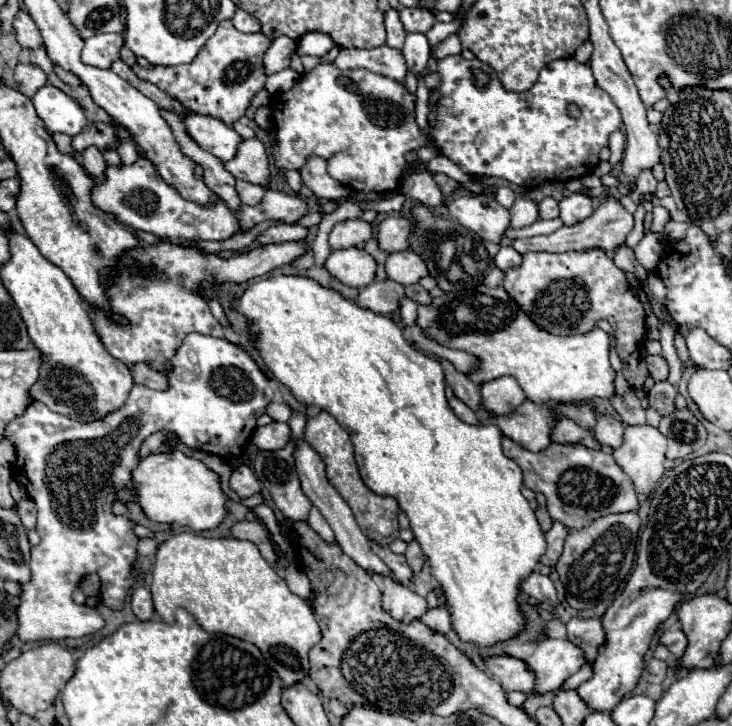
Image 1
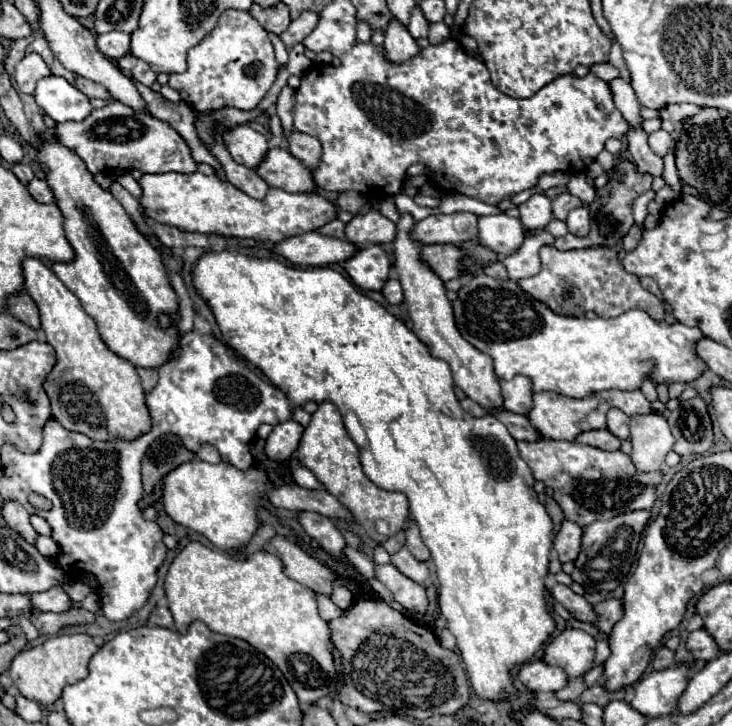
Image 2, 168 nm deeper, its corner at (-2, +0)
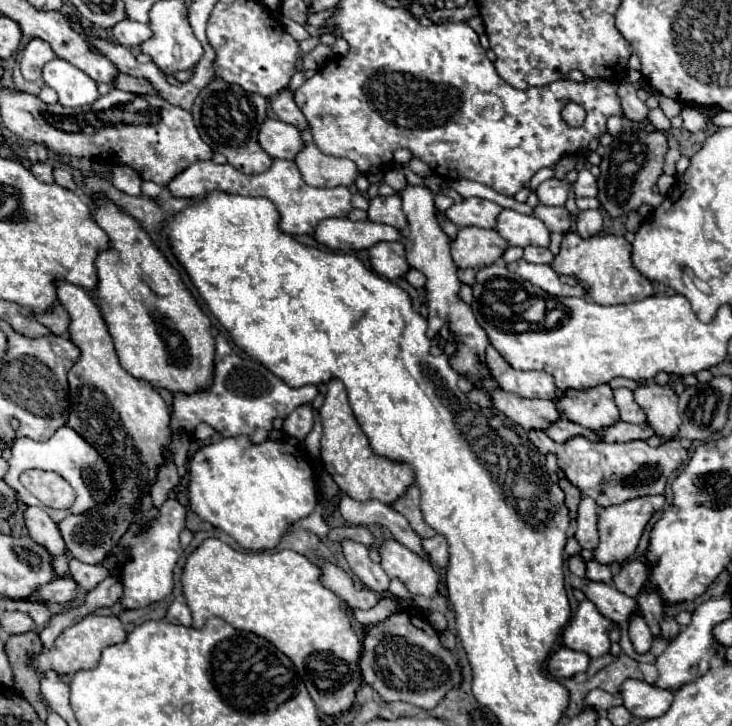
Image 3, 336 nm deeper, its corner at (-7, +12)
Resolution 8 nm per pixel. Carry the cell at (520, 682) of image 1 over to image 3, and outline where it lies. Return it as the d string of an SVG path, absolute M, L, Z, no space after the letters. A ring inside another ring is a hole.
M560 648L548 658L548 674L554 678L572 678L576 674L586 672L588 656L584 652L576 652L570 648Z

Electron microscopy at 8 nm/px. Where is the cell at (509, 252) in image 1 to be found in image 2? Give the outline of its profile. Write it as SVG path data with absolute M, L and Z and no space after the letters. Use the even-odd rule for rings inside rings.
M533 230L525 238L521 250L515 256L503 258L503 264L505 264L507 272L509 272L509 278L517 282L517 280L535 276L539 272L539 268L541 268L539 250L543 246L553 246L553 242L555 242L555 238L549 232L545 232L545 230Z

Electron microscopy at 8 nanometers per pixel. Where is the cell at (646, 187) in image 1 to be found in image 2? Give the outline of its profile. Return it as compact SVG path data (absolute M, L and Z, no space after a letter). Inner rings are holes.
M631 128L627 132L627 142L629 142L629 152L631 152L633 162L637 164L639 172L651 174L651 176L661 176L663 160L651 152L651 148L647 144L647 132L643 128Z

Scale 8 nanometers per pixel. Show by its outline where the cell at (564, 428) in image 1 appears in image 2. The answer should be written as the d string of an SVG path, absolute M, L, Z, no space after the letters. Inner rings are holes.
M589 430L583 432L581 436L577 436L577 442L581 444L589 444L601 450L619 450L621 440L617 436L613 436L609 430Z

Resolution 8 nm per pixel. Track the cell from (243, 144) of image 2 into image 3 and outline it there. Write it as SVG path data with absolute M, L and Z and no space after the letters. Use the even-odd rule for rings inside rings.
M264 120L258 130L258 144L270 158L286 160L292 160L294 154L302 148L298 128L280 120Z

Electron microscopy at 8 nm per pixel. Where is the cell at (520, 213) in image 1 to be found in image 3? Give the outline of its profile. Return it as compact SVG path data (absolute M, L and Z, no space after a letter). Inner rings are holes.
M546 180L538 186L536 196L540 200L540 204L544 206L564 206L566 196L568 196L568 182L566 180Z

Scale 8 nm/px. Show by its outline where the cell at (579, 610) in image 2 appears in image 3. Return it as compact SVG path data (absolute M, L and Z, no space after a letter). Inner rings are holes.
M588 580L588 582L584 582L582 592L598 608L598 612L602 616L606 616L608 620L612 620L616 624L628 622L632 612L638 610L636 600L626 594L620 594L612 584Z

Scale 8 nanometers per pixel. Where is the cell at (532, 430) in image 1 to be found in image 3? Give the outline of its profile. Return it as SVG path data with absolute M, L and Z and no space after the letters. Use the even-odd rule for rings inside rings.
M608 384L580 390L568 388L562 396L554 398L554 404L564 418L590 430L600 430L620 420L612 398L612 388Z

